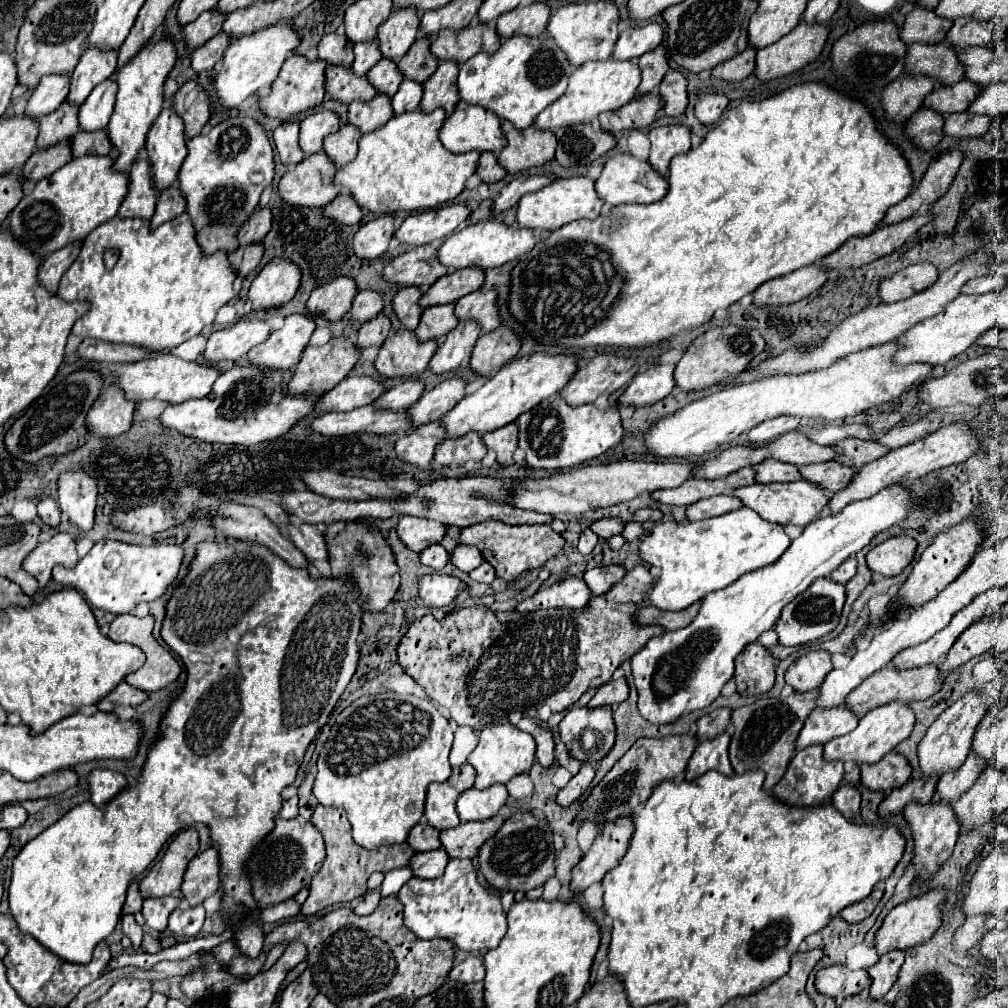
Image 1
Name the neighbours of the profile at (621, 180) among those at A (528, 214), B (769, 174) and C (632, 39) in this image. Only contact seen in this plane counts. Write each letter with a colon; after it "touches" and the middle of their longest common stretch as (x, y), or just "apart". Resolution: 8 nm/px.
A: touches (596, 193)
B: touches (644, 203)
C: apart

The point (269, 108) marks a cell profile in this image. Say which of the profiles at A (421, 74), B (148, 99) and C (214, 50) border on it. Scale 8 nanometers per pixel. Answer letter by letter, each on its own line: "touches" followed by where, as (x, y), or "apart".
A: apart
B: apart
C: apart

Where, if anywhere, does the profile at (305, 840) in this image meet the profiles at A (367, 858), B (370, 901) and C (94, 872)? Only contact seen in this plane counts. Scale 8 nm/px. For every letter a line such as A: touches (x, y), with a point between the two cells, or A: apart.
A: touches (325, 851)
B: apart
C: touches (246, 864)

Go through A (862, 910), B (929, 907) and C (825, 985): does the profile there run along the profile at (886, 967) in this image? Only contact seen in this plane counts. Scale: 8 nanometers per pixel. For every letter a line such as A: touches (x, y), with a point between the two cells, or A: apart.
A: apart
B: touches (891, 951)
C: touches (870, 979)

